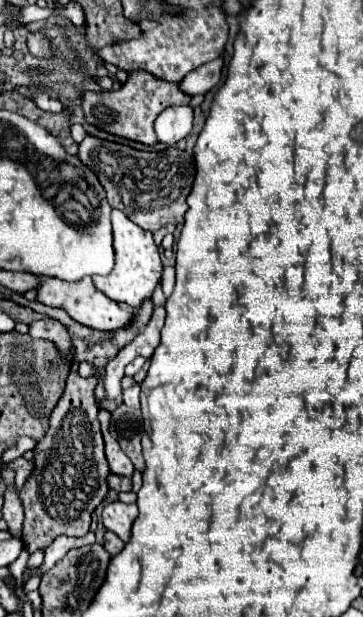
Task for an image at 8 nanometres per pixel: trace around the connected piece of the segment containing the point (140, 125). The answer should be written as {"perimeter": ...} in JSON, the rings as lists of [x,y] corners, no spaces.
{"perimeter":[[[132,71],[128,75],[128,81],[118,89],[118,91],[84,91],[80,93],[80,103],[82,103],[82,111],[88,123],[132,139],[132,141],[140,141],[144,145],[156,145],[156,133],[152,131],[154,119],[162,113],[162,109],[166,109],[168,105],[188,105],[190,103],[190,95],[186,95],[180,89],[180,83],[166,83],[164,79],[158,79],[154,75],[148,75],[146,71]]]}

